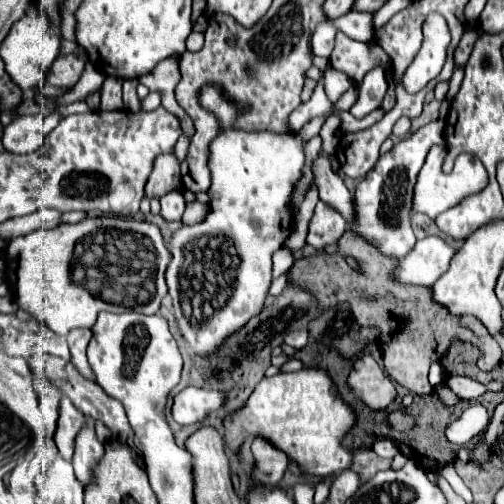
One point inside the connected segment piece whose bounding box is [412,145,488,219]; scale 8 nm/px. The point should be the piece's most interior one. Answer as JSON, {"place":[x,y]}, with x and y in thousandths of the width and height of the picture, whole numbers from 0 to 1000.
{"place":[861,381]}

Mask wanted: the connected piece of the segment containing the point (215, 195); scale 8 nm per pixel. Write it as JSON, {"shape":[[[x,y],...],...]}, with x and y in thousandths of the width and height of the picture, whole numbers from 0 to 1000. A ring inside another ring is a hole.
{"shape":[[[429,165],[405,169],[393,185],[393,204],[433,232],[437,260],[417,284],[413,331],[421,343],[417,387],[417,423],[405,442],[361,446],[337,474],[341,522],[329,534],[333,577],[345,597],[345,629],[365,673],[377,681],[381,696],[397,708],[425,704],[444,677],[476,657],[500,629],[516,625],[532,585],[540,554],[540,506],[560,490],[571,462],[579,458],[575,435],[575,395],[587,371],[587,359],[599,347],[603,327],[603,284],[591,264],[579,272],[552,272],[544,264],[488,264],[464,256],[464,244],[478,226],[472,208],[460,204]]]}

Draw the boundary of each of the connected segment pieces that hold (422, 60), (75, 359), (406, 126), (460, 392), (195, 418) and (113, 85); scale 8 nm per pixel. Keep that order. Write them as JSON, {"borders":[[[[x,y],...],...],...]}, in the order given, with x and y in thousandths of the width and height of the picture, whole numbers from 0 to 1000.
{"borders":[[[[869,26],[849,30],[837,62],[841,69],[837,91],[798,157],[806,181],[813,185],[833,181],[853,157],[869,149],[885,117],[885,93],[893,85],[889,50]]],[[[147,653],[135,661],[135,688],[143,700],[143,720],[171,752],[187,752],[187,740],[179,736],[179,724],[171,716],[171,688],[175,688],[179,669],[183,669],[179,653]]],[[[794,232],[794,236],[786,240],[786,248],[782,248],[778,268],[782,268],[782,276],[798,276],[798,272],[806,272],[810,264],[813,264],[813,236],[810,236],[810,232]]],[[[889,748],[885,760],[921,796],[950,788],[950,778],[954,778],[956,764],[933,748]]],[[[369,768],[345,788],[341,827],[357,843],[385,843],[413,831],[421,819],[440,812],[452,792],[452,776],[421,776],[397,768]]],[[[210,153],[198,185],[202,185],[198,216],[214,216],[214,220],[242,216],[242,161],[238,157],[214,157]]]]}

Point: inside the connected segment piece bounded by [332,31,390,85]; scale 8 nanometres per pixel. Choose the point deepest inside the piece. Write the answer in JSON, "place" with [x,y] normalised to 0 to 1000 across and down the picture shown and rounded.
{"place":[704,115]}

